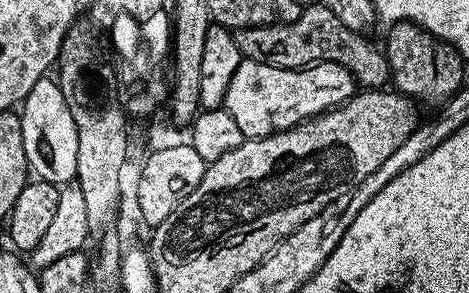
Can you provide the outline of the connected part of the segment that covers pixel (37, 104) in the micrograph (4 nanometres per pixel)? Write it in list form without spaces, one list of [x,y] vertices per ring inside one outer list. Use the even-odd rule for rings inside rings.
[[[51,77],[38,80],[20,106],[19,114],[27,164],[34,176],[60,187],[74,182],[77,176],[78,135],[75,120],[58,82]]]

